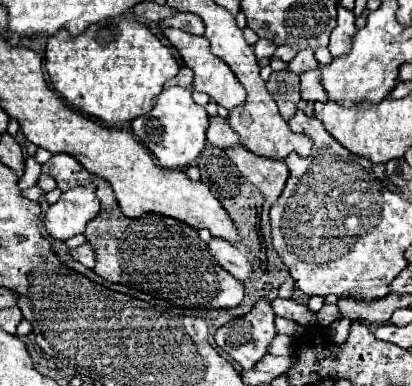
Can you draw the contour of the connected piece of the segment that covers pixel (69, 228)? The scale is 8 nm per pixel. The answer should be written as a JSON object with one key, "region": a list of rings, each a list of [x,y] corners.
{"region":[[[74,188],[62,192],[60,200],[52,204],[46,212],[44,224],[50,236],[58,240],[68,240],[84,232],[84,226],[96,218],[100,212],[100,200],[94,196],[92,188]]]}

